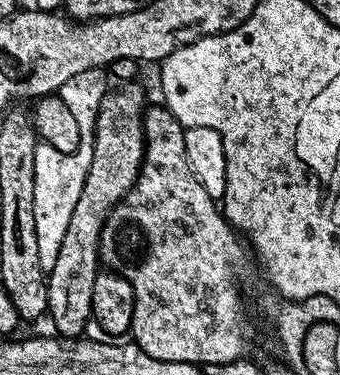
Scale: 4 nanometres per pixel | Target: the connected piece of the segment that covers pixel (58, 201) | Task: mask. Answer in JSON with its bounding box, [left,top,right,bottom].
[36,67,108,273]

